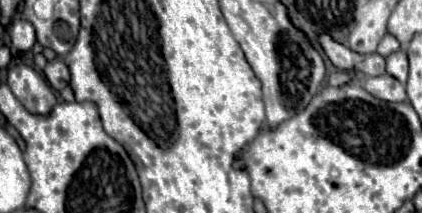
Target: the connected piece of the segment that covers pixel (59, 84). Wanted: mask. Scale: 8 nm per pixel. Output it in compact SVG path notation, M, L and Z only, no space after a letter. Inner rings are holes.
M59 58L53 60L53 62L47 62L43 74L45 74L47 82L51 84L51 88L57 90L57 92L61 92L69 84L69 68Z

